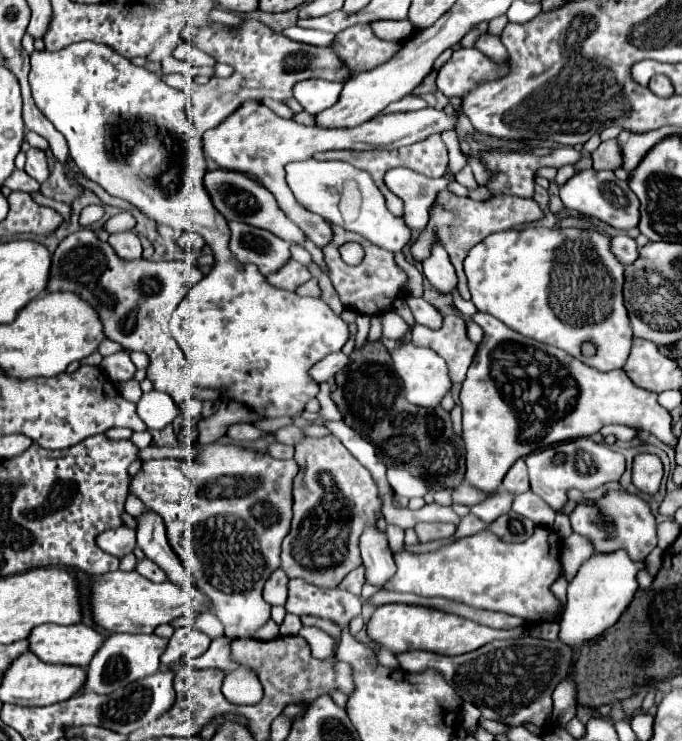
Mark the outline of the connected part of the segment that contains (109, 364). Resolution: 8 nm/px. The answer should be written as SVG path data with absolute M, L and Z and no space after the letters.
M122 349L122 351L114 353L114 355L104 357L102 363L100 363L100 369L102 369L102 373L106 373L106 377L112 379L112 381L132 379L132 375L134 375L134 371L136 371L134 363L130 361L128 349Z

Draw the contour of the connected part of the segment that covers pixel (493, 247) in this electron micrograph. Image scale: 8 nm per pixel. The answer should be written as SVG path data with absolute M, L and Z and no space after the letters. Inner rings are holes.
M528 227L524 231L510 229L492 233L470 249L468 257L464 259L464 269L472 293L472 303L478 307L478 311L494 315L520 335L564 349L572 357L600 371L620 369L626 363L634 333L630 329L630 319L622 297L624 265L610 251L608 235L602 235L596 229L564 227ZM586 341L596 345L594 357L582 355L582 343Z

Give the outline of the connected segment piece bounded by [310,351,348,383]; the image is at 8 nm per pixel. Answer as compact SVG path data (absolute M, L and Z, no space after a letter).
M342 351L338 353L332 353L328 357L324 357L322 361L318 361L312 369L310 369L310 375L314 381L322 383L322 381L328 381L330 377L334 377L342 367L348 365L348 355L344 355Z

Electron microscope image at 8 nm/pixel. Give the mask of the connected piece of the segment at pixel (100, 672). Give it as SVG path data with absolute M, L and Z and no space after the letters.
M114 633L106 637L100 651L94 655L88 667L86 687L94 693L112 693L116 687L124 687L132 681L138 681L150 673L158 671L160 655L164 653L168 641L158 635L122 635Z

